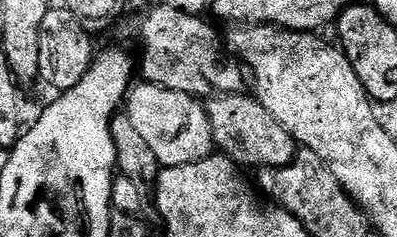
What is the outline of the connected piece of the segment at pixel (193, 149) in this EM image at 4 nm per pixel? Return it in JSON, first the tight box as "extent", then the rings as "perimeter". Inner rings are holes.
{"extent":[124,82,199,168],"perimeter":[[[145,82],[138,85],[124,101],[125,119],[134,138],[152,159],[162,168],[175,168],[192,164],[199,159],[198,140],[194,137],[194,108],[191,97],[183,92],[161,88]],[[150,151],[150,152],[149,152]]]}

